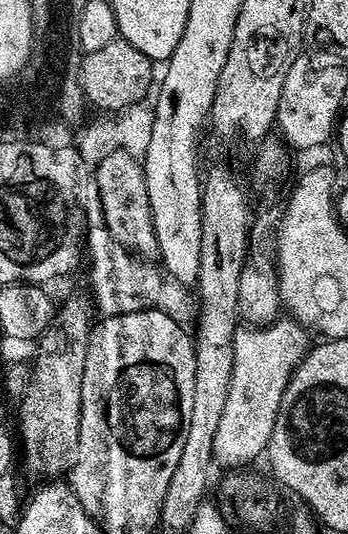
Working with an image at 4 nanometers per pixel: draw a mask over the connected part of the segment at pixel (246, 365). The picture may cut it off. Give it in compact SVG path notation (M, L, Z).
M279 318L269 326L239 326L236 330L232 382L214 442L214 458L219 465L227 464L230 470L238 470L241 464L250 464L265 453L290 375L312 347L310 336L293 318Z

